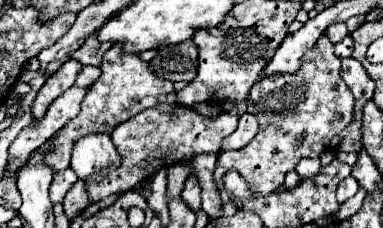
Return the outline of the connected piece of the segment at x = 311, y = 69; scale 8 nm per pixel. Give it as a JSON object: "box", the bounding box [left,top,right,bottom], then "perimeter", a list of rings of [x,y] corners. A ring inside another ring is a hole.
{"box":[214,34,354,194],"perimeter":[[[322,34],[312,50],[304,52],[300,70],[296,74],[276,74],[276,78],[262,78],[252,86],[248,96],[248,112],[260,122],[256,138],[234,152],[220,152],[214,182],[222,186],[222,176],[230,168],[238,170],[254,192],[268,194],[284,184],[284,174],[294,170],[302,158],[320,158],[328,150],[332,136],[342,132],[354,110],[354,98],[344,80],[340,78],[340,58],[334,56],[334,44]]]}

